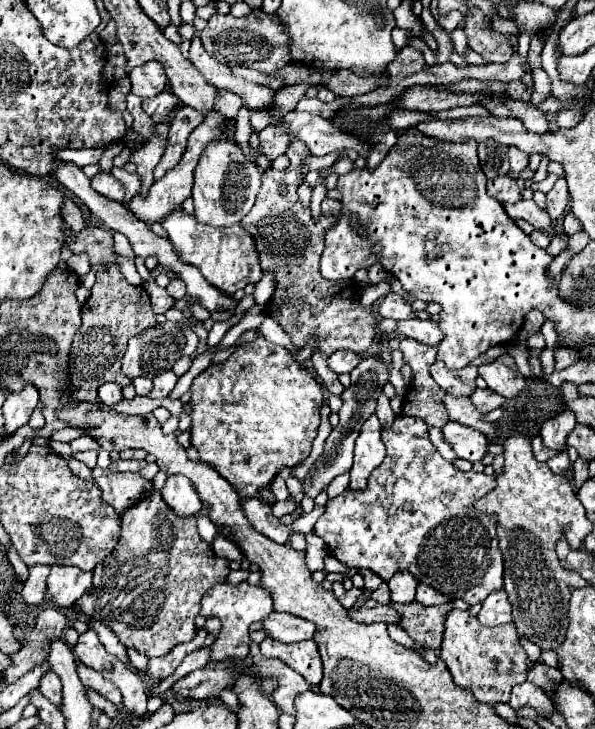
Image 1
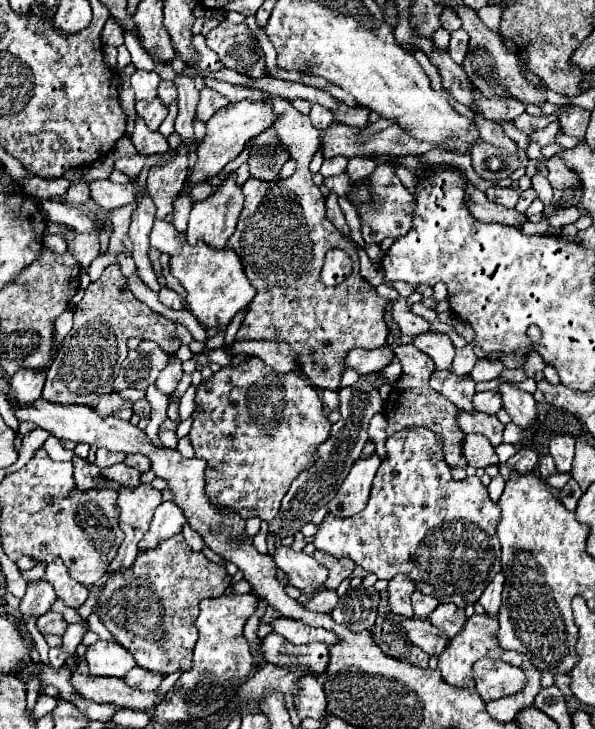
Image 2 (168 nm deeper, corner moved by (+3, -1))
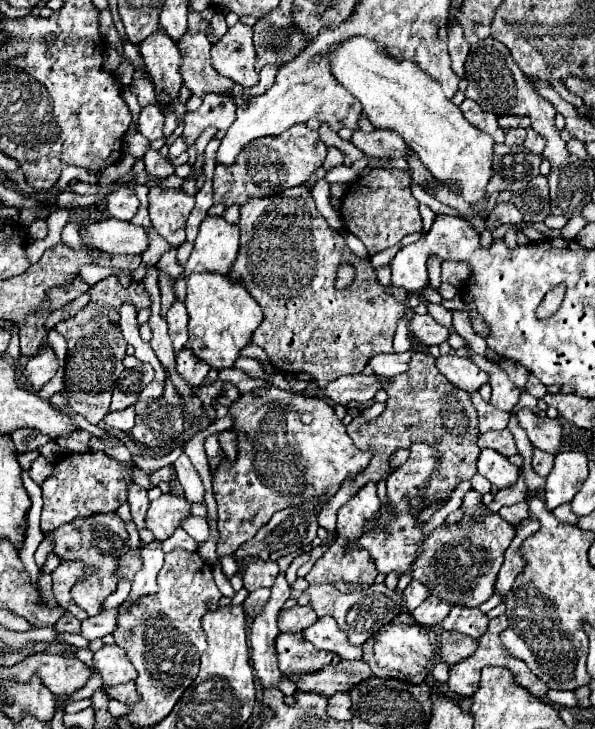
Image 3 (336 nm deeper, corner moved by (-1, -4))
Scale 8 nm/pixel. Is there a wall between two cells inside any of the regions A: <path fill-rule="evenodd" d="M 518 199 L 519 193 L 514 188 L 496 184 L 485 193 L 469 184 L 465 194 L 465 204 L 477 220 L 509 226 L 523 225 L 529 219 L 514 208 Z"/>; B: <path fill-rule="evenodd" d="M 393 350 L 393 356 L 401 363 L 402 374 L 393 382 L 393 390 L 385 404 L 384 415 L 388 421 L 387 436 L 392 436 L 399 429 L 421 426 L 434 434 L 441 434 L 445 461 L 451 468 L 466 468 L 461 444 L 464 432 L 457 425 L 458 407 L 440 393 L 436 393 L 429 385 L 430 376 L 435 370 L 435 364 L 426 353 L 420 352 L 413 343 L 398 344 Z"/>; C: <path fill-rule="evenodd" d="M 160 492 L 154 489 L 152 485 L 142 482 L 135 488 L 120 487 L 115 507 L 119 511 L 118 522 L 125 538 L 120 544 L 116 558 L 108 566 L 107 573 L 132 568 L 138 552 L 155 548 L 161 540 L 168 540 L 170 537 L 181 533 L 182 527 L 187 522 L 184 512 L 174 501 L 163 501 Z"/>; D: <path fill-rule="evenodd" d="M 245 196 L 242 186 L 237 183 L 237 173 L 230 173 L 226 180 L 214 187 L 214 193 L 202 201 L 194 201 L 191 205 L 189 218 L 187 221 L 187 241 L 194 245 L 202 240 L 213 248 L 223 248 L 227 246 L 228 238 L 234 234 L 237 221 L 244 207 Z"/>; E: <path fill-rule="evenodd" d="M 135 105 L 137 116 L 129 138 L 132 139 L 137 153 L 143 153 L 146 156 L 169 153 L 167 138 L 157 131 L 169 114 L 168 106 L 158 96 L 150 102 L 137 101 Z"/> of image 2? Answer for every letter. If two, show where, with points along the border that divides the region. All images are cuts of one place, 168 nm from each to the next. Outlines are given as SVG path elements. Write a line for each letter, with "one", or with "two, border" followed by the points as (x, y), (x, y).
A: two, border (485, 193), (489, 200), (494, 200), (497, 203), (513, 208)
B: one
C: two, border (162, 500), (154, 509), (147, 530), (138, 543), (140, 550)
D: one
E: two, border (137, 116), (151, 129), (156, 130)

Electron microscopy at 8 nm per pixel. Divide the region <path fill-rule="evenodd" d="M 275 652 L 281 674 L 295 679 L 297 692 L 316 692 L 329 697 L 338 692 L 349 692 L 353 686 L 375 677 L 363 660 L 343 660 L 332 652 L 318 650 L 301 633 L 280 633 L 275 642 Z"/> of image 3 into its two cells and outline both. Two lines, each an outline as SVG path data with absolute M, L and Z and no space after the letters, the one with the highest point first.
M280 633L275 642L275 652L281 674L294 679L343 660L332 652L318 650L301 633Z
M341 660L338 664L314 673L304 673L296 677L297 692L316 692L329 697L338 692L349 692L364 680L375 677L370 666L363 660Z

